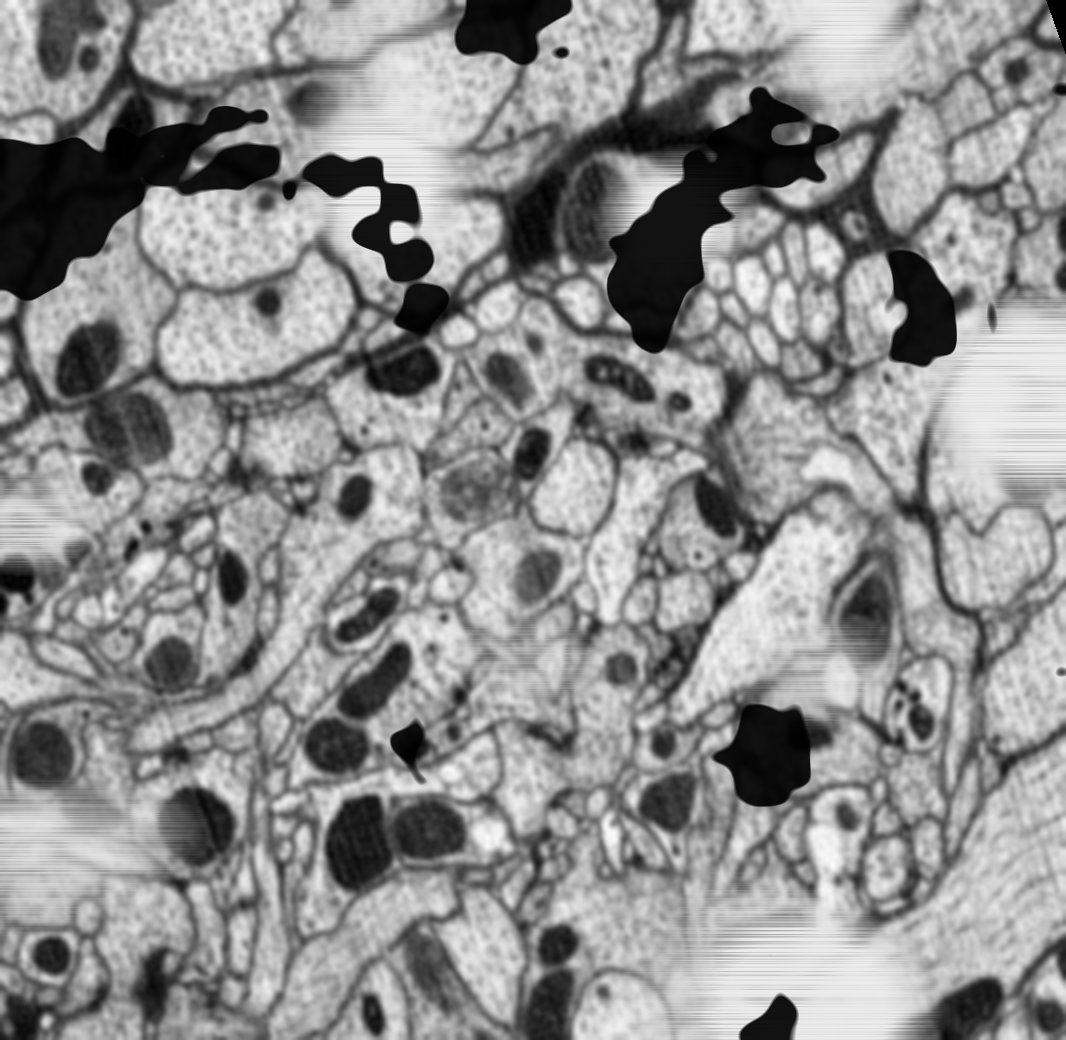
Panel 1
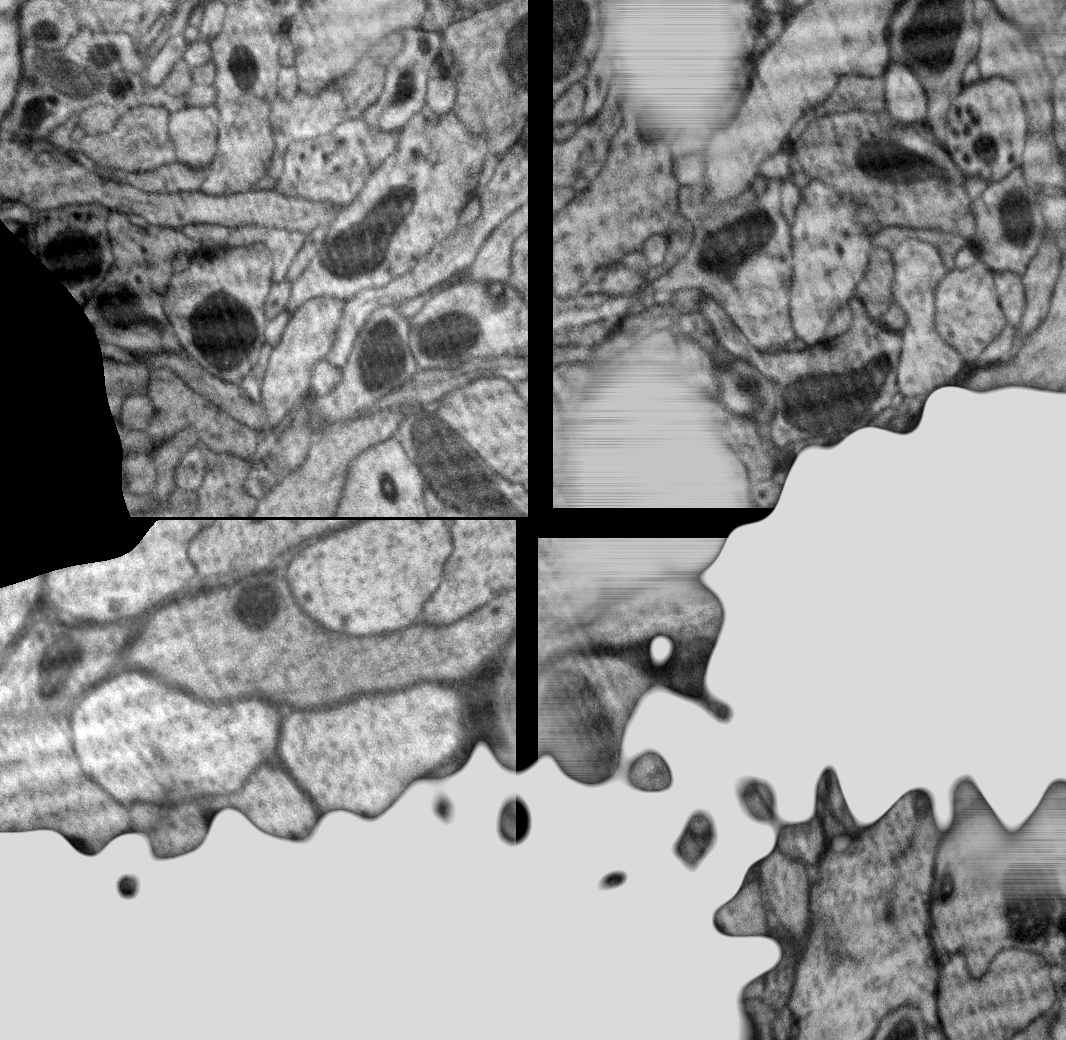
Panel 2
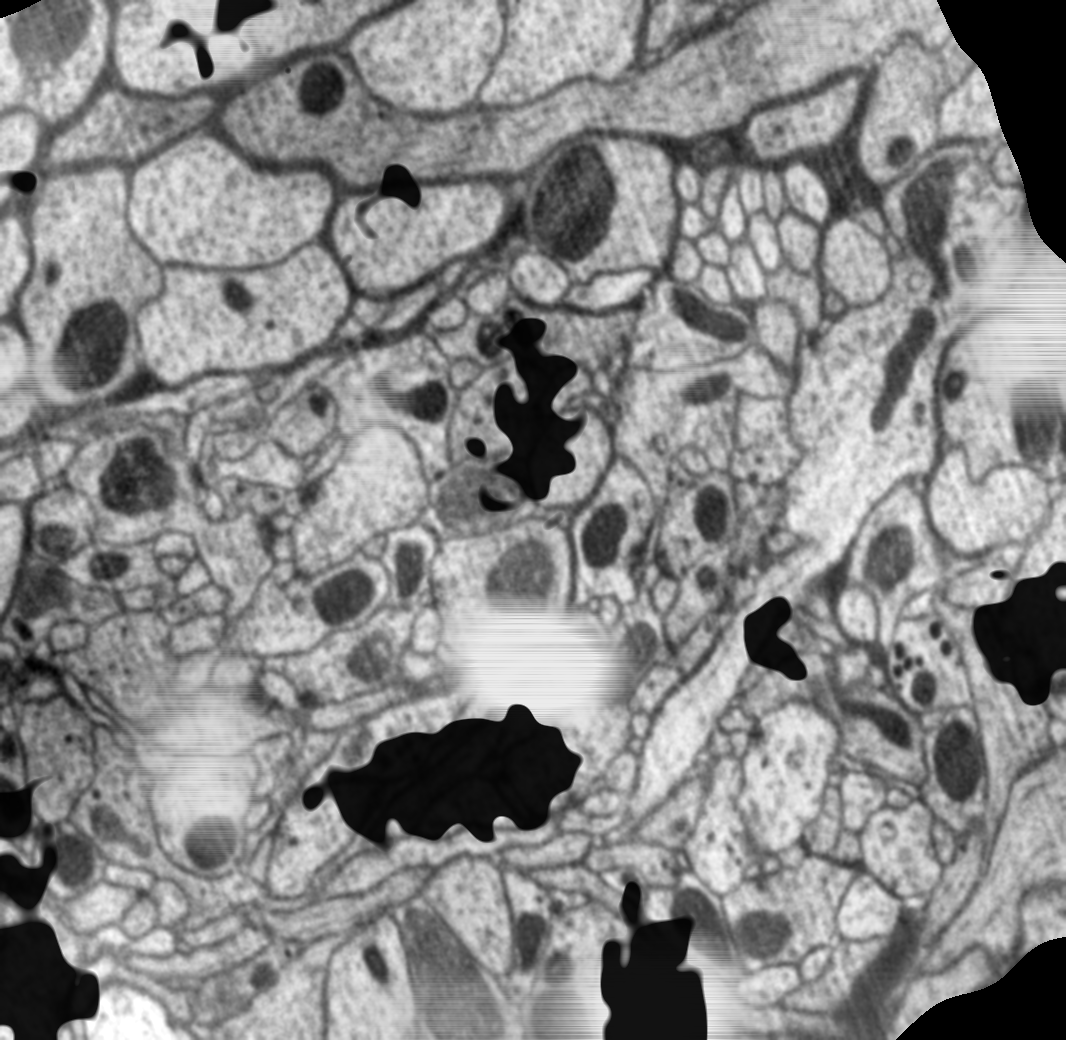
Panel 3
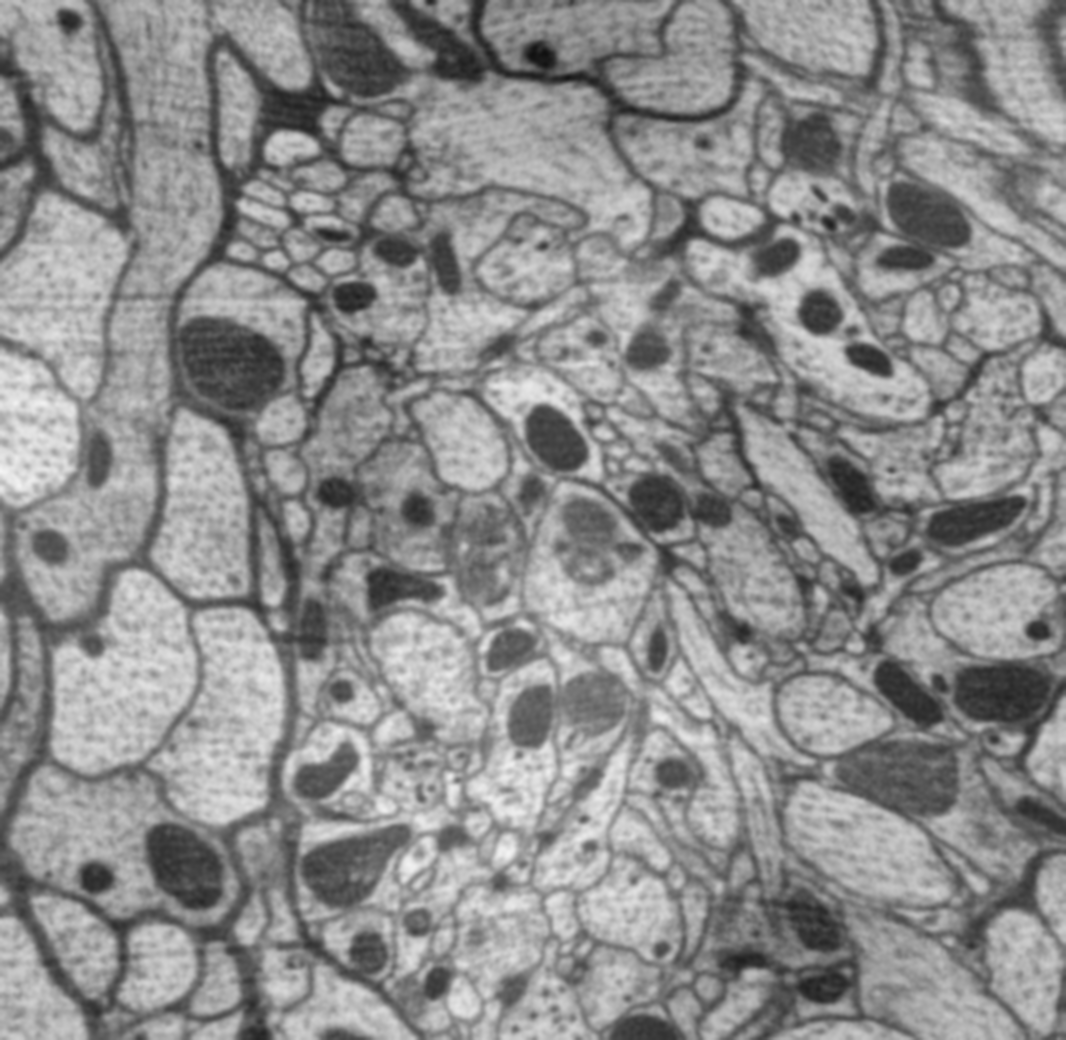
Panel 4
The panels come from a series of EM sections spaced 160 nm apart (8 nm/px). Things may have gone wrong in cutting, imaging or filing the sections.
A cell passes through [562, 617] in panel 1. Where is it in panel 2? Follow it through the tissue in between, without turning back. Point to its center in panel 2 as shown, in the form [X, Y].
[567, 109]

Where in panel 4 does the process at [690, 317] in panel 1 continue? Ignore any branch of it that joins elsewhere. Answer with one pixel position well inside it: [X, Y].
[304, 277]

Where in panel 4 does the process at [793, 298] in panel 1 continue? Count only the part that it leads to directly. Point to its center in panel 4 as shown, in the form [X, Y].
[301, 202]

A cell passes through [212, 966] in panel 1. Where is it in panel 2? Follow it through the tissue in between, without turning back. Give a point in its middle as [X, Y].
[188, 475]

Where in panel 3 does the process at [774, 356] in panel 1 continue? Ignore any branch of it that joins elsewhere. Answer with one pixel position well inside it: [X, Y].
[747, 282]

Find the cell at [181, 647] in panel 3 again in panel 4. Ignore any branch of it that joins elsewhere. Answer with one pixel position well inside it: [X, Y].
[508, 848]

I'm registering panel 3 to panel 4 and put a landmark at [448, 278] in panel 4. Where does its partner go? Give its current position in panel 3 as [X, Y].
[726, 374]

